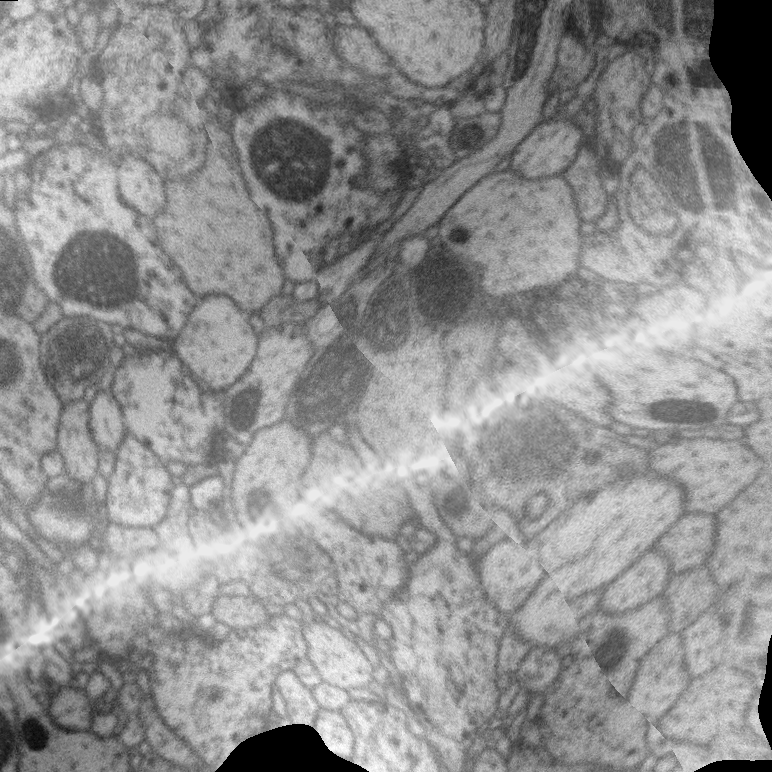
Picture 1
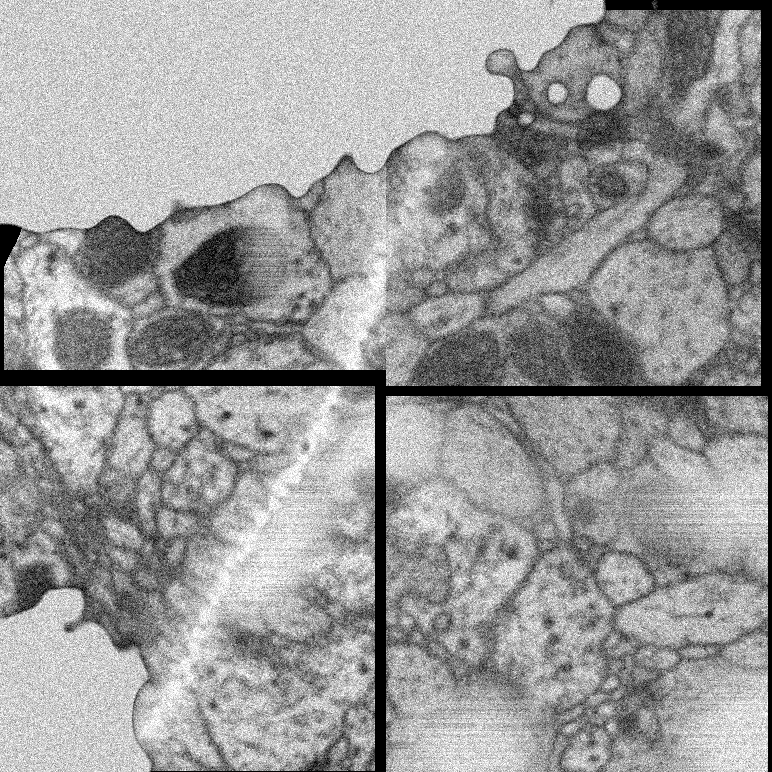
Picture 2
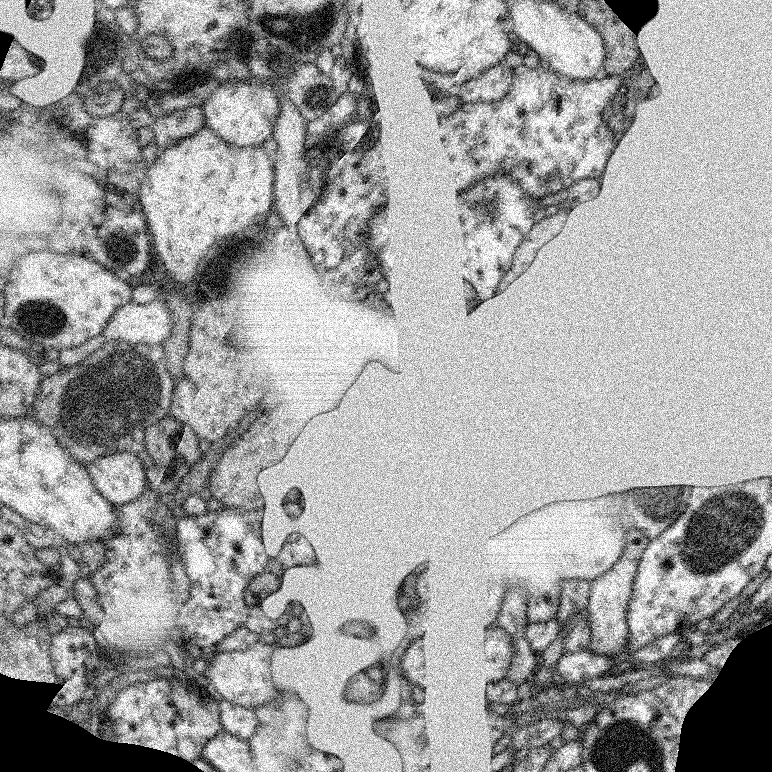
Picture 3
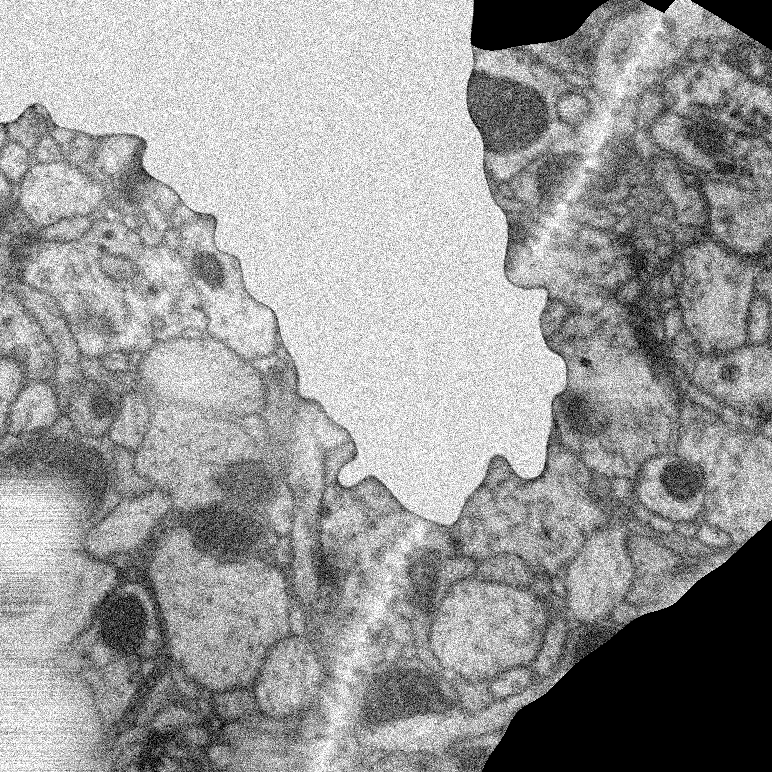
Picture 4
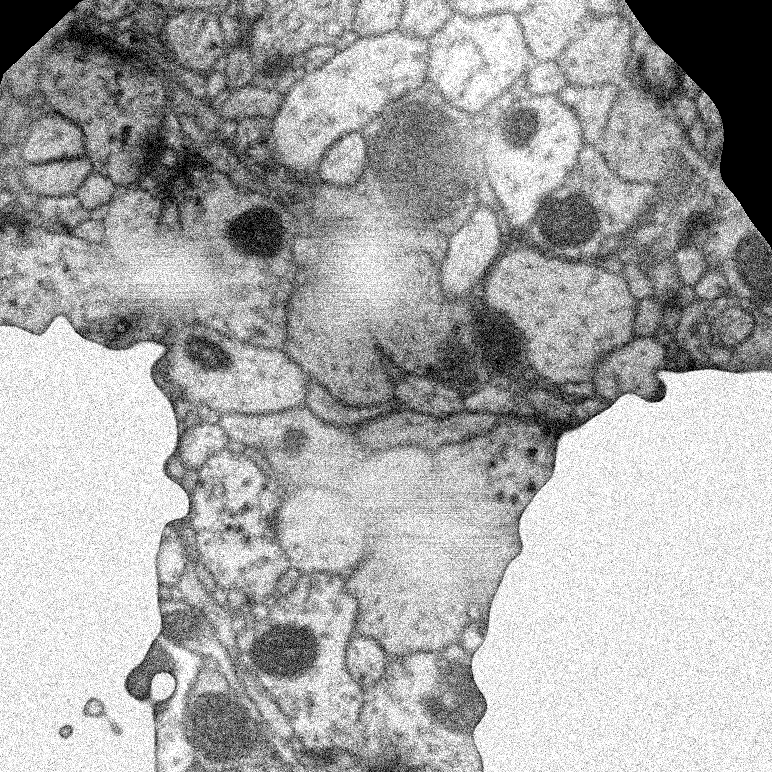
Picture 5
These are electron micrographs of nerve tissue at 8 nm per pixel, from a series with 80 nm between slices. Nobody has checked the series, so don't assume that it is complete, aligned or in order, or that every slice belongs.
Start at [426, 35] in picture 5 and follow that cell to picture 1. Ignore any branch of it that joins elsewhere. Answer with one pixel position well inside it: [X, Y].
[691, 538]

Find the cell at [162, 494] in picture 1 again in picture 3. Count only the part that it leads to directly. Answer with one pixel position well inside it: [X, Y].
[542, 581]

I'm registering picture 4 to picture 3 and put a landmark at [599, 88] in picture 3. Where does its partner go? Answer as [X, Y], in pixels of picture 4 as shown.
[605, 531]

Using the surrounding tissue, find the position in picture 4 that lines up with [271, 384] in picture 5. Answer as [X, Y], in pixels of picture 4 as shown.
[245, 321]

